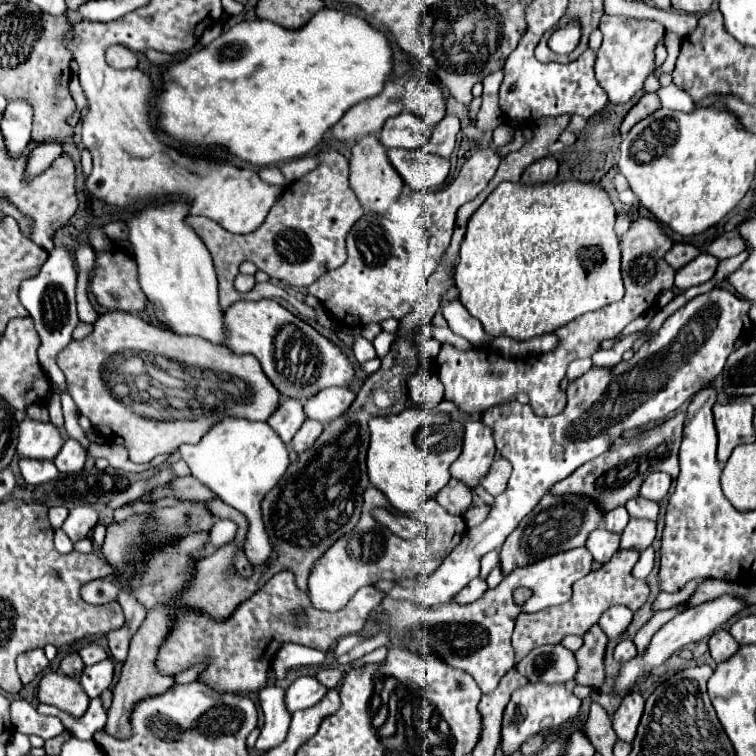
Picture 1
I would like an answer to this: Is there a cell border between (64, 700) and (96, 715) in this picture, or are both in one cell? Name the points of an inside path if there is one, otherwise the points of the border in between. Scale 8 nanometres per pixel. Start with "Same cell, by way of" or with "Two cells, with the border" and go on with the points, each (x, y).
Two cells, with the border (41, 703), (55, 706), (56, 708), (59, 708), (59, 710), (66, 712), (69, 716), (79, 719), (88, 710), (90, 699)

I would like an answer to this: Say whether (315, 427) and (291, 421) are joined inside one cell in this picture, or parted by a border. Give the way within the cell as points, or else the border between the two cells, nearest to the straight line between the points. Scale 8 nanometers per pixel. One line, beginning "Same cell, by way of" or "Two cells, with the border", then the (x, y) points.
Two cells, with the border (290, 444), (290, 441), (293, 439), (293, 436), (297, 434), (297, 432), (301, 429), (303, 422), (305, 422), (305, 420), (307, 419)

